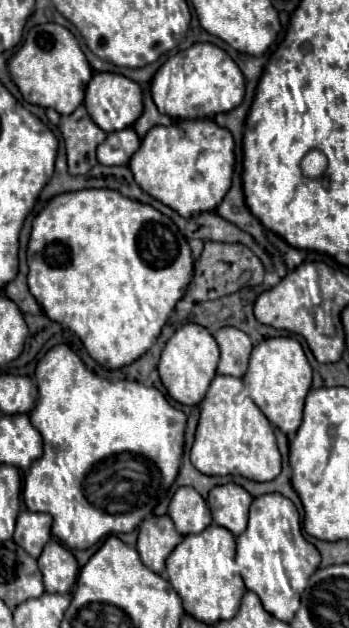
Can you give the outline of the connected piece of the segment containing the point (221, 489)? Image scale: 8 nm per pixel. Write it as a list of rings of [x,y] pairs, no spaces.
[[[237,484],[217,486],[209,494],[209,510],[217,526],[227,528],[233,536],[239,536],[247,528],[247,514],[253,498]]]

